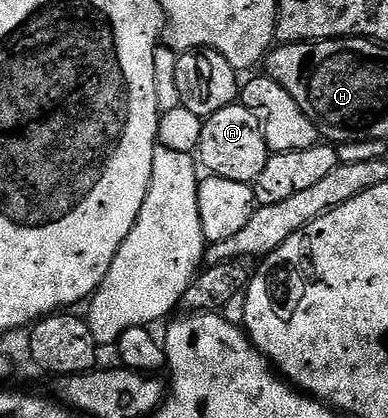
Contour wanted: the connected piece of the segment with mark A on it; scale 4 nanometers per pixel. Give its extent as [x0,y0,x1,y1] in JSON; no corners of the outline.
[197,101,273,184]

